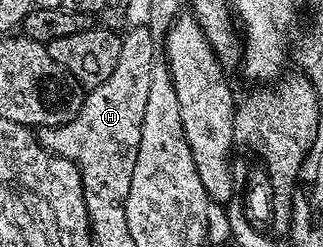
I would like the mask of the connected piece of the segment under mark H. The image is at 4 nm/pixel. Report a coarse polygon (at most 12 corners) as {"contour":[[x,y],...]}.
{"contour":[[122,35],[117,67],[78,116],[40,127],[87,178],[136,164],[157,42]]}

